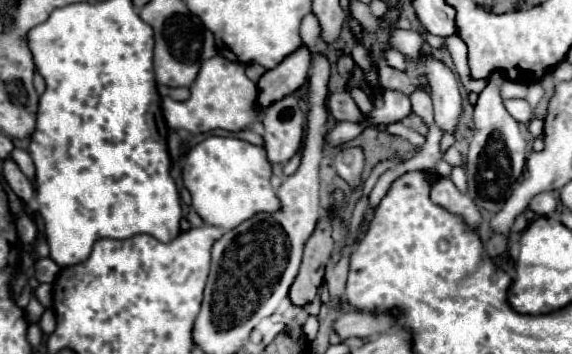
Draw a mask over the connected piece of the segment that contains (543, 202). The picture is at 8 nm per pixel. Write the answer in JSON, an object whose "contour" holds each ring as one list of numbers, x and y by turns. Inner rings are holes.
{"contour":[[540,192,532,198,530,202,530,208,538,214,538,216,544,216,544,214,550,214,552,210,556,210,556,198,552,192]]}

